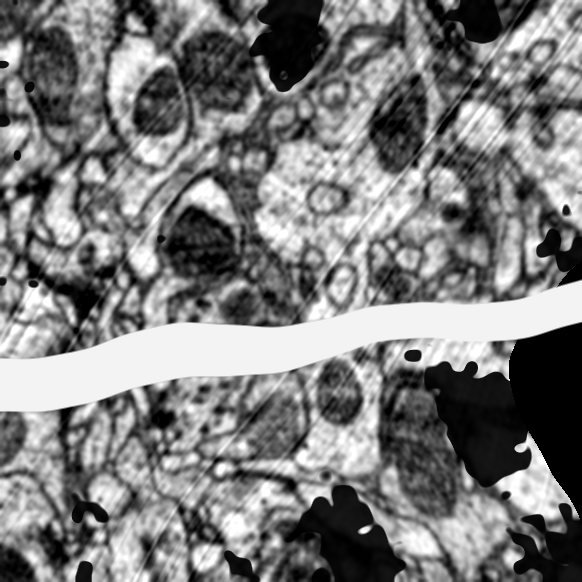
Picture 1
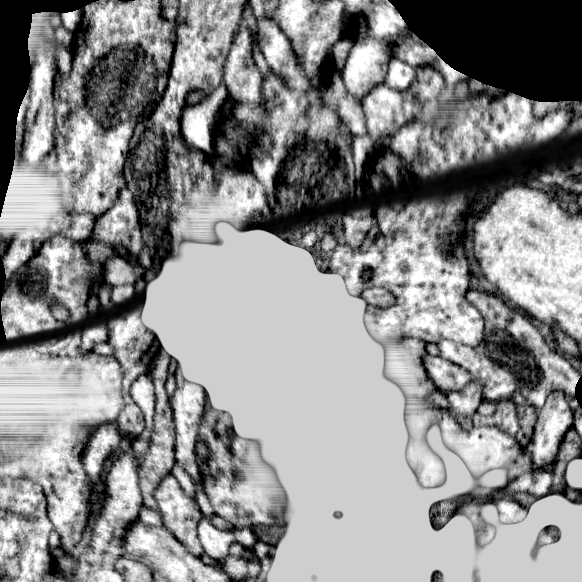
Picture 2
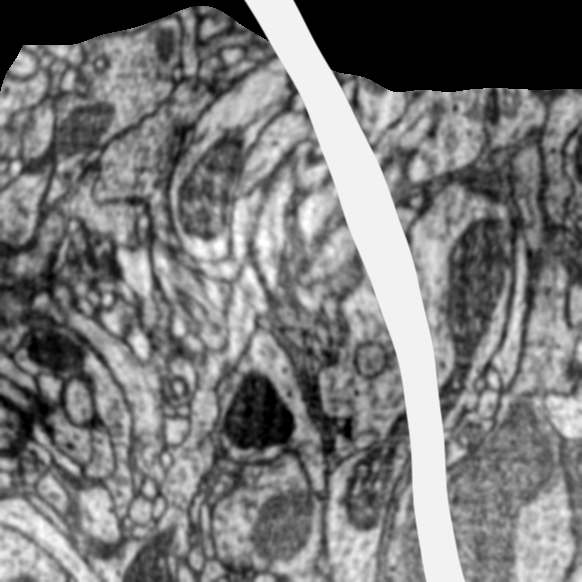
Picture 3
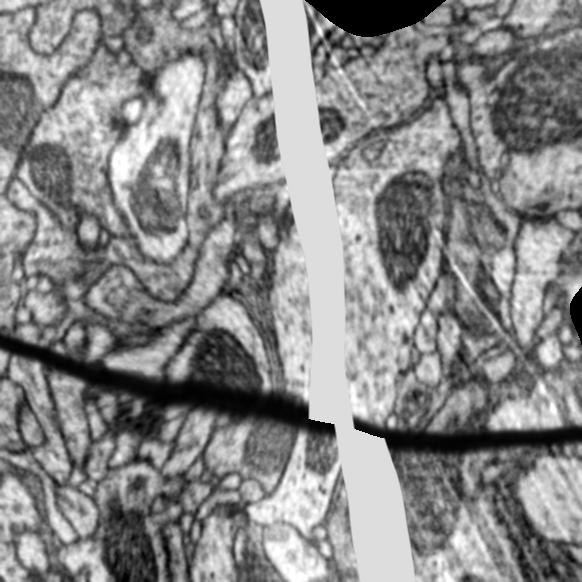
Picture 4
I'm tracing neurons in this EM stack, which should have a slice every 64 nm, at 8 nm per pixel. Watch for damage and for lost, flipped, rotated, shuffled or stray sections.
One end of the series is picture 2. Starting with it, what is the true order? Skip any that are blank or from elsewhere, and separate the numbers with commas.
2, 1, 4, 3

